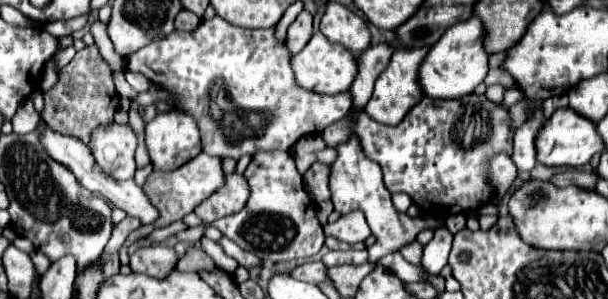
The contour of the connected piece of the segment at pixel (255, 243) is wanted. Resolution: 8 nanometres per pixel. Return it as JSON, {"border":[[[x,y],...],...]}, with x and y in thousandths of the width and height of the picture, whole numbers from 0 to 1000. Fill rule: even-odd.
{"border":[[[456,498],[456,505],[449,505],[449,512],[436,512],[436,505],[429,505],[429,512],[419,512],[416,518],[416,532],[413,532],[413,545],[406,552],[406,565],[403,565],[403,599],[410,605],[410,625],[413,625],[413,659],[410,659],[410,672],[406,672],[406,686],[400,692],[400,706],[393,706],[393,712],[387,712],[387,719],[380,719],[380,726],[367,726],[367,732],[357,732],[357,739],[350,739],[350,746],[331,749],[324,759],[308,763],[306,769],[296,773],[288,789],[293,803],[291,809],[291,849],[294,863],[299,863],[308,833],[313,823],[321,819],[329,796],[336,786],[337,763],[340,756],[357,759],[370,793],[377,793],[380,806],[387,806],[396,833],[403,833],[403,839],[413,839],[413,846],[419,846],[429,873],[446,873],[446,880],[465,880],[465,873],[479,873],[479,866],[502,866],[502,860],[515,860],[515,853],[521,853],[525,839],[528,839],[528,826],[531,826],[531,806],[535,806],[535,786],[531,786],[531,759],[528,759],[528,746],[525,746],[525,732],[521,732],[521,679],[508,659],[508,645],[502,639],[502,625],[498,625],[498,592],[495,592],[495,579],[488,572],[488,552],[485,552],[485,532],[475,518],[475,512],[462,512],[462,498]]]}

